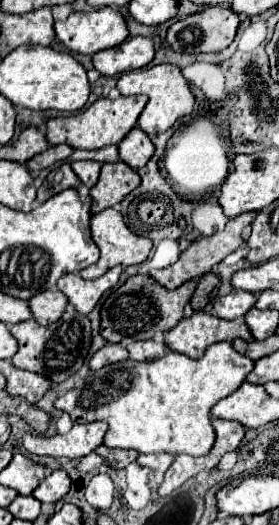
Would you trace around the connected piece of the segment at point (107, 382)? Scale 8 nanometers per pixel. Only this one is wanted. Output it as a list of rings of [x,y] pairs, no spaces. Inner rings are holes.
[[[215,343],[205,349],[205,353],[199,359],[191,359],[179,353],[167,353],[161,359],[155,361],[143,361],[135,363],[131,359],[107,365],[99,371],[95,371],[83,387],[77,383],[73,389],[69,389],[63,397],[55,401],[55,409],[65,411],[71,415],[73,423],[91,423],[91,421],[105,421],[109,425],[103,445],[109,449],[133,449],[137,453],[169,453],[179,455],[187,453],[193,457],[207,455],[207,451],[215,443],[215,431],[211,427],[211,407],[231,395],[239,385],[245,381],[249,371],[253,369],[253,361],[245,355],[239,355],[233,351],[231,343]]]

